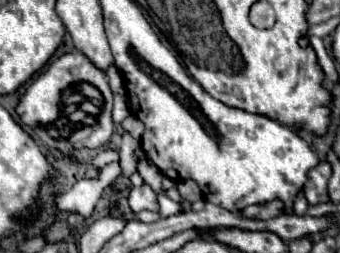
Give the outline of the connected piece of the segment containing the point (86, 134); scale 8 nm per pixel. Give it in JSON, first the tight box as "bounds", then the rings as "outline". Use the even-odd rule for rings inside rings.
{"bounds":[16,51,114,153],"outline":[[[72,51],[66,53],[62,57],[58,57],[54,63],[50,63],[50,67],[46,69],[46,73],[40,73],[32,85],[26,89],[24,97],[20,99],[16,113],[20,115],[20,119],[36,131],[36,135],[40,137],[40,141],[46,147],[54,147],[62,153],[72,153],[76,149],[98,149],[108,145],[110,137],[112,137],[112,129],[114,129],[114,121],[112,121],[112,91],[108,87],[108,79],[106,75],[96,69],[82,53]],[[80,83],[90,83],[94,85],[102,97],[104,97],[104,105],[100,107],[98,115],[90,115],[86,111],[80,109],[78,101],[72,99],[68,105],[64,105],[64,91],[70,89],[70,85],[80,85]]]}

